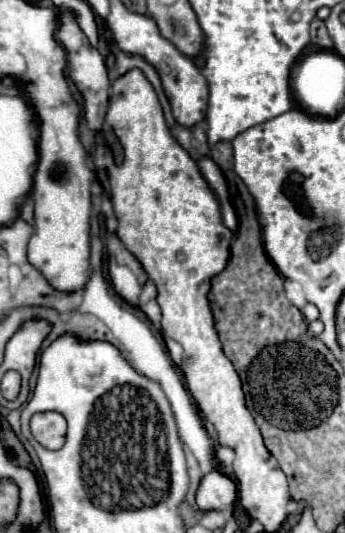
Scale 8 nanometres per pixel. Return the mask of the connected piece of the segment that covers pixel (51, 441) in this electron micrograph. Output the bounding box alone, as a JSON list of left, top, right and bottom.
[30,411,66,451]

